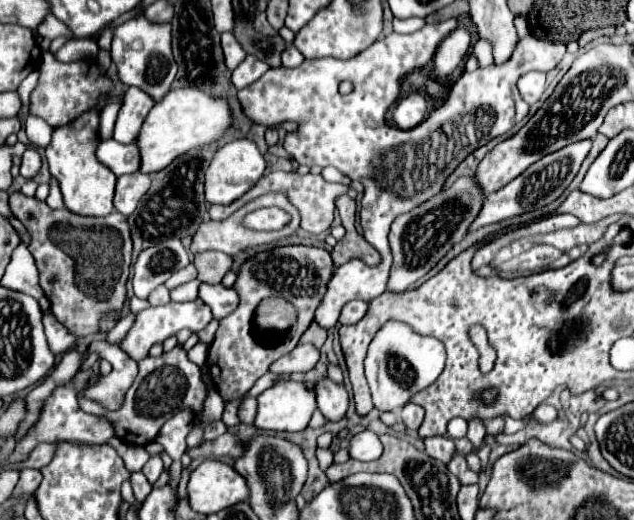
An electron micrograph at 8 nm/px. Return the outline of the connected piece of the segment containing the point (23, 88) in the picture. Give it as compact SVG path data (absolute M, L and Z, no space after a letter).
M33 71L33 73L29 73L29 75L27 75L27 79L19 85L17 93L19 93L21 101L23 101L23 107L27 107L27 105L29 105L29 95L31 95L31 91L35 89L37 79L39 79L39 71Z

